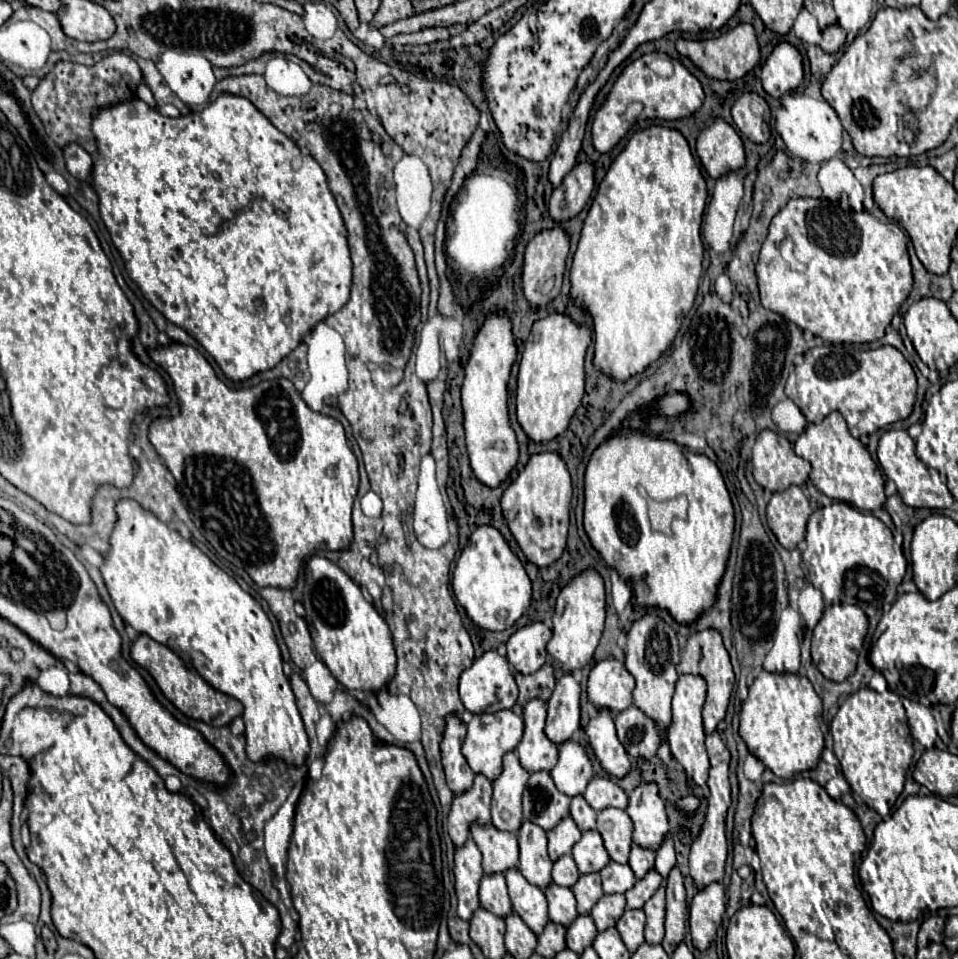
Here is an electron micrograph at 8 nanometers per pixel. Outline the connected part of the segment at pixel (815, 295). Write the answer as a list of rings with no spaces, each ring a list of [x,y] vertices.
[[[791,199],[771,221],[769,225],[769,235],[761,247],[761,255],[757,261],[757,279],[759,279],[759,293],[761,293],[761,303],[765,309],[783,315],[787,321],[795,323],[801,329],[811,331],[813,335],[821,337],[827,343],[869,343],[875,339],[881,339],[885,335],[887,325],[891,323],[893,315],[899,311],[901,303],[907,299],[911,287],[913,287],[913,273],[911,273],[911,263],[909,263],[909,253],[907,253],[907,237],[903,229],[895,223],[881,223],[877,217],[873,217],[867,211],[853,213],[853,211],[843,211],[839,205],[829,205],[825,199]]]

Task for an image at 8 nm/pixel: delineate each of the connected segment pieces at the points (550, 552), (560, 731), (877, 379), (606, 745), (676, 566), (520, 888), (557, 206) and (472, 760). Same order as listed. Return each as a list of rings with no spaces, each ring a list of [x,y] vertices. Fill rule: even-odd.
[[[557,453],[531,455],[527,467],[519,473],[517,481],[513,481],[505,489],[501,497],[503,517],[529,563],[537,567],[547,567],[555,563],[565,551],[571,491],[573,489],[567,465]]]
[[[571,675],[557,679],[555,691],[547,701],[545,735],[555,745],[569,741],[579,729],[579,695],[581,687]]]
[[[821,345],[805,353],[805,361],[787,379],[785,395],[801,409],[809,423],[821,423],[831,411],[839,411],[853,437],[863,437],[907,419],[917,393],[915,371],[899,349],[883,345],[871,351],[857,351],[851,345]]]
[[[607,709],[595,713],[595,717],[589,721],[585,729],[585,735],[597,761],[609,775],[623,779],[631,771],[631,761],[623,745],[617,741],[613,717]]]
[[[641,411],[637,413],[631,413],[629,419],[625,421],[625,429],[617,431],[609,441],[605,441],[603,445],[597,447],[597,451],[591,455],[591,461],[587,465],[587,471],[585,471],[585,521],[583,521],[583,527],[585,527],[585,533],[593,545],[593,549],[599,551],[599,555],[603,557],[603,561],[613,567],[619,577],[623,577],[627,583],[631,583],[631,589],[633,589],[633,609],[639,611],[643,607],[661,607],[665,609],[677,623],[681,625],[691,625],[693,621],[697,621],[705,611],[709,611],[715,601],[717,601],[717,589],[719,589],[719,583],[721,583],[721,577],[727,569],[727,559],[729,559],[729,551],[731,551],[731,543],[733,543],[733,531],[735,531],[735,519],[733,519],[733,505],[731,505],[731,497],[729,497],[729,491],[723,483],[723,477],[721,477],[721,483],[719,487],[713,483],[711,487],[715,489],[701,489],[703,485],[697,485],[695,483],[695,477],[693,477],[693,469],[689,467],[689,461],[687,457],[683,455],[683,447],[679,447],[675,441],[667,441],[667,439],[657,439],[649,433],[643,431],[643,423],[641,423]],[[637,485],[643,485],[647,489],[647,493],[651,493],[651,497],[655,497],[655,501],[667,501],[667,499],[673,499],[673,497],[679,497],[679,495],[687,495],[689,499],[689,517],[687,521],[681,521],[677,519],[673,523],[673,535],[667,537],[667,535],[659,535],[659,533],[653,533],[651,527],[649,527],[649,517],[647,517],[647,505],[645,505],[645,499],[637,493]]]
[[[511,869],[509,873],[505,873],[505,879],[507,879],[513,911],[527,923],[527,927],[535,935],[541,935],[545,925],[549,923],[545,893],[533,885],[529,885],[529,881],[525,881],[525,877],[521,877],[519,869]]]
[[[579,163],[553,191],[549,201],[551,219],[563,223],[571,217],[577,217],[587,205],[591,193],[593,193],[593,165]]]
[[[503,709],[497,713],[479,713],[467,723],[467,737],[463,745],[463,755],[473,769],[473,773],[485,775],[489,781],[495,781],[503,771],[503,755],[513,751],[523,735],[523,719],[513,715],[511,711]]]

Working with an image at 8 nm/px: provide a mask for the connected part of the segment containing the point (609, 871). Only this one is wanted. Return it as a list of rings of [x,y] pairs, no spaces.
[[[613,861],[601,871],[601,879],[603,879],[603,891],[609,895],[627,893],[635,885],[635,877],[629,865],[617,865]]]

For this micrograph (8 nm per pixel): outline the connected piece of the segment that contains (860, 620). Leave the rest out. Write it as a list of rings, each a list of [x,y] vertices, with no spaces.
[[[845,603],[828,606],[813,631],[813,639],[811,639],[813,663],[827,679],[845,681],[847,677],[851,677],[855,673],[857,655],[863,647],[865,633],[867,633],[867,617],[859,607]]]

